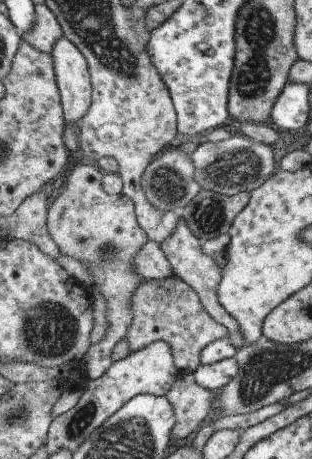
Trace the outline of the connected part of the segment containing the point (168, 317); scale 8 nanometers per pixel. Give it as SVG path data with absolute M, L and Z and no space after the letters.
M178 277L164 280L149 279L132 293L132 320L124 338L128 341L131 352L154 341L164 341L171 348L171 357L175 368L180 372L192 373L199 364L200 351L212 341L226 339L226 328L218 324L205 311L197 294Z

